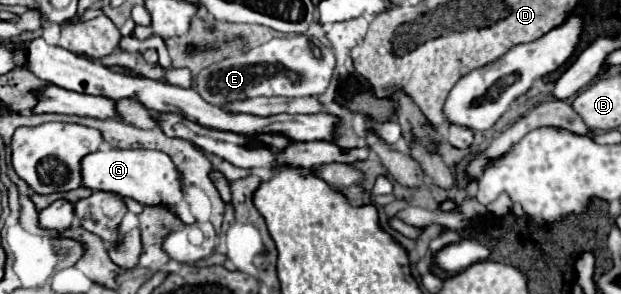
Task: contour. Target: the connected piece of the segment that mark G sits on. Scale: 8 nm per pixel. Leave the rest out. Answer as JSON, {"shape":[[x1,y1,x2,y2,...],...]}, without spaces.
{"shape":[[100,148,92,154,86,154,80,162,82,186,92,192,114,192,118,196,134,198,136,202,150,206,150,204,170,204,170,208,182,218,186,224,194,224,196,218,190,212,188,202,182,194,180,174,172,164,170,156,158,150,120,150,120,148]]}

